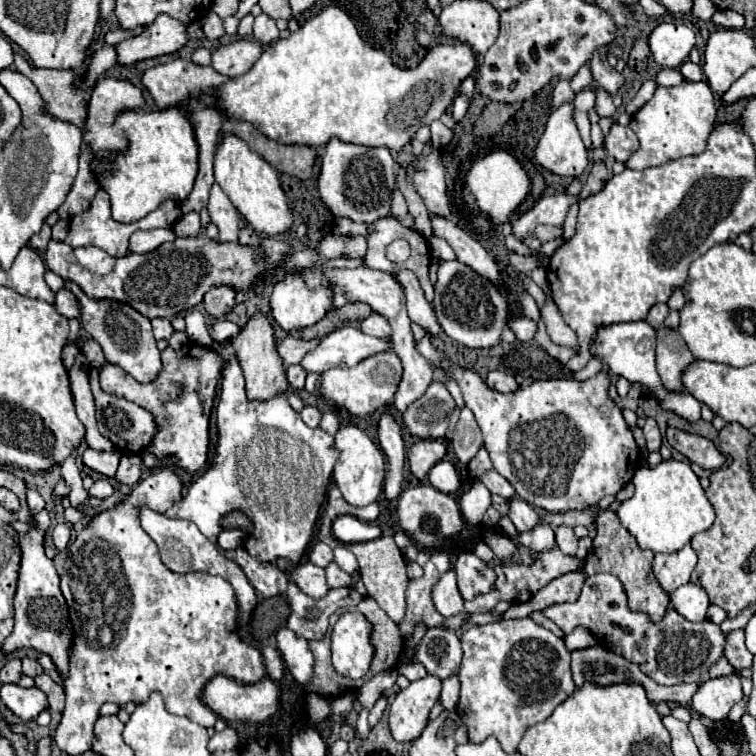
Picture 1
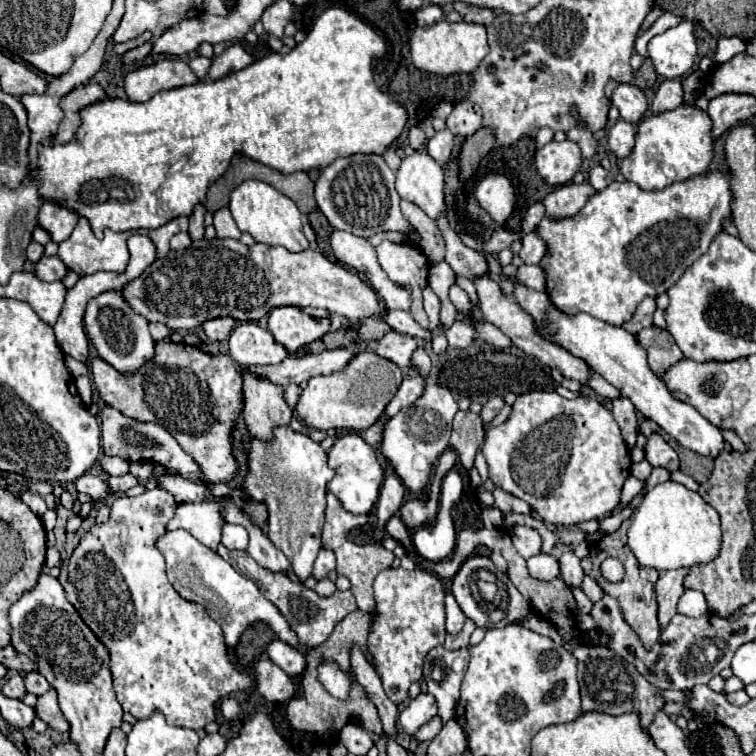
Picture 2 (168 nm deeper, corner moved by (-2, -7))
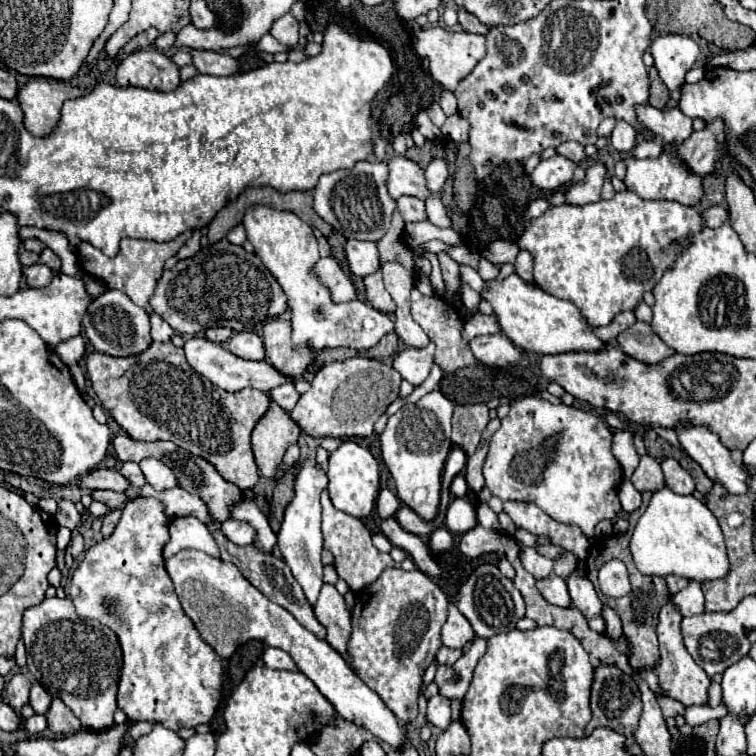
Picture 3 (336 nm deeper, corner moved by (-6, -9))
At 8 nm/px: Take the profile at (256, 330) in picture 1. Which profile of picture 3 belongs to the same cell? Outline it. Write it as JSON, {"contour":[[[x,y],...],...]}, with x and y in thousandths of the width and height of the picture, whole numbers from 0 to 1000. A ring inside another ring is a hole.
{"contour":[[[357,529],[354,548],[349,548],[349,553],[344,553],[333,569],[333,595],[339,614],[352,632],[362,632],[378,593],[386,585],[394,585],[394,577],[397,566],[392,558],[386,558],[384,548]]]}

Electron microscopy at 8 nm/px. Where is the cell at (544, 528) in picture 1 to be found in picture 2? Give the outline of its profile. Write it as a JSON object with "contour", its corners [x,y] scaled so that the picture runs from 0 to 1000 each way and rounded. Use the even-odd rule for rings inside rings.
{"contour":[[[728,733],[704,735],[698,741],[698,754],[701,754],[701,762],[706,762],[706,765],[712,765],[717,770],[728,770],[728,767],[735,767],[741,762],[738,743]]]}

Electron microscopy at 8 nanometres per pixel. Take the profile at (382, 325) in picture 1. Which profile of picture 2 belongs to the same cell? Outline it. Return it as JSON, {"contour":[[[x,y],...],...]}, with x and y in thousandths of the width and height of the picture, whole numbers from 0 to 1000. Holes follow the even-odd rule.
{"contour":[[[513,439],[508,447],[500,450],[497,468],[516,476],[516,479],[521,479],[532,489],[537,489],[542,484],[542,474],[545,474],[550,460],[553,460],[553,450],[548,444]]]}

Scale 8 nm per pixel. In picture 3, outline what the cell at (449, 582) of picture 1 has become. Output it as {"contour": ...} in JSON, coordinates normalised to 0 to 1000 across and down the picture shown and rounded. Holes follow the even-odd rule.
{"contour":[[[595,799],[593,804],[593,820],[585,828],[585,852],[593,857],[614,857],[619,847],[624,847],[624,828],[619,828],[619,820],[608,807],[603,807],[603,799]]]}

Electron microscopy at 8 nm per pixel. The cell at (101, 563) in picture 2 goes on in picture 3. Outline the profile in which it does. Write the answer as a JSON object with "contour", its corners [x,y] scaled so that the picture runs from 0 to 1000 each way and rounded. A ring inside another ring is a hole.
{"contour":[[[180,656],[161,672],[161,685],[148,709],[135,712],[122,720],[106,749],[101,751],[93,772],[93,791],[101,802],[101,812],[111,817],[130,820],[153,836],[164,878],[156,902],[156,937],[167,942],[172,952],[212,955],[225,966],[259,963],[262,958],[275,958],[291,931],[296,884],[294,870],[265,844],[257,823],[243,812],[238,794],[230,783],[230,772],[217,754],[214,725],[222,717],[222,683],[217,667],[209,659]]]}

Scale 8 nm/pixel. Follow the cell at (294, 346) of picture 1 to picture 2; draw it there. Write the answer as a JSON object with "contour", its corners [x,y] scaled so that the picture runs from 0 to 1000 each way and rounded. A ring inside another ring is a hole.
{"contour":[[[317,426],[304,444],[304,471],[317,481],[368,481],[381,471],[370,455],[360,450],[360,442],[341,429]]]}

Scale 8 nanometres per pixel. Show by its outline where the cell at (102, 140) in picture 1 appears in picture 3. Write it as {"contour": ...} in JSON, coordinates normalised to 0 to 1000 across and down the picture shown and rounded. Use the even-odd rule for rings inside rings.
{"contour":[[[45,106],[45,108],[32,111],[24,119],[24,138],[32,146],[32,167],[34,167],[34,172],[42,175],[45,180],[61,183],[63,177],[69,177],[69,172],[74,172],[74,167],[79,161],[82,138],[87,132],[106,130],[111,124],[114,124],[111,116],[98,116],[98,114],[93,114],[87,108],[79,108],[79,106]]]}

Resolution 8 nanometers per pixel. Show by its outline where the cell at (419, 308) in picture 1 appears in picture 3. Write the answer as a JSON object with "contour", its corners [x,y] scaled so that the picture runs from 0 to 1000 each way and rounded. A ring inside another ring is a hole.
{"contour":[[[458,317],[455,325],[458,333],[458,347],[466,362],[471,365],[487,365],[503,357],[503,341],[495,320],[479,320],[479,317]]]}

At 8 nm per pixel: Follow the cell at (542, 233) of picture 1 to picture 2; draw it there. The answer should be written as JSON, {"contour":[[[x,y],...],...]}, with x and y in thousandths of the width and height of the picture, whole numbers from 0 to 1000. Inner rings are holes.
{"contour":[[[701,307],[690,315],[688,341],[693,349],[712,349],[720,333],[722,333],[722,323],[720,317],[714,317],[714,312],[709,312],[709,307]]]}

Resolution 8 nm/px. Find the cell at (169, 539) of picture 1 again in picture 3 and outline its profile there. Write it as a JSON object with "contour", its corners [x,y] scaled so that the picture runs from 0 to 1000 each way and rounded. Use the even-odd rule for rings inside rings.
{"contour":[[[238,728],[220,741],[220,754],[233,775],[233,786],[243,810],[254,817],[267,844],[294,868],[304,870],[310,860],[328,847],[347,847],[354,854],[378,860],[397,889],[402,889],[418,910],[439,929],[447,947],[487,963],[497,976],[513,981],[521,992],[534,984],[534,960],[524,952],[519,939],[489,913],[458,873],[431,849],[394,825],[394,820],[373,802],[357,796],[339,775],[333,775],[307,743],[280,738],[265,728]]]}

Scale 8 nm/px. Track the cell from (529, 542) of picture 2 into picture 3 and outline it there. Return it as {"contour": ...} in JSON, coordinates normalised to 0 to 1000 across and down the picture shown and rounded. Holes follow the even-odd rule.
{"contour":[[[725,717],[725,720],[712,720],[712,722],[709,722],[709,730],[714,730],[717,735],[722,735],[722,738],[730,738],[730,741],[733,741],[733,738],[738,738],[746,728],[743,728],[741,722],[733,722],[733,720],[728,720],[728,717]]]}

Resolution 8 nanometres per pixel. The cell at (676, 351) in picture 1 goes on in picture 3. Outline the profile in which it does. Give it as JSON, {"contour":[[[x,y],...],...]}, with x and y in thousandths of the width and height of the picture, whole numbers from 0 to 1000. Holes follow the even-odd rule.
{"contour":[[[841,426],[831,437],[825,437],[817,444],[817,455],[831,471],[852,481],[868,481],[892,468],[892,463],[881,458],[881,452],[854,426]]]}

